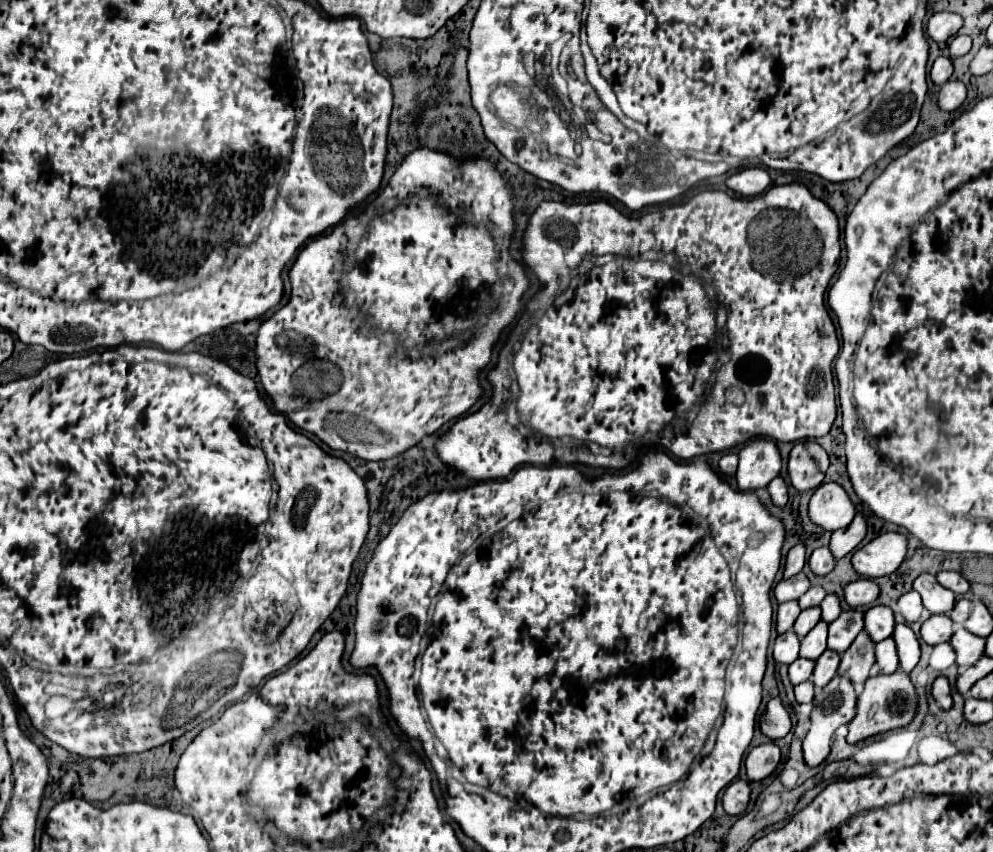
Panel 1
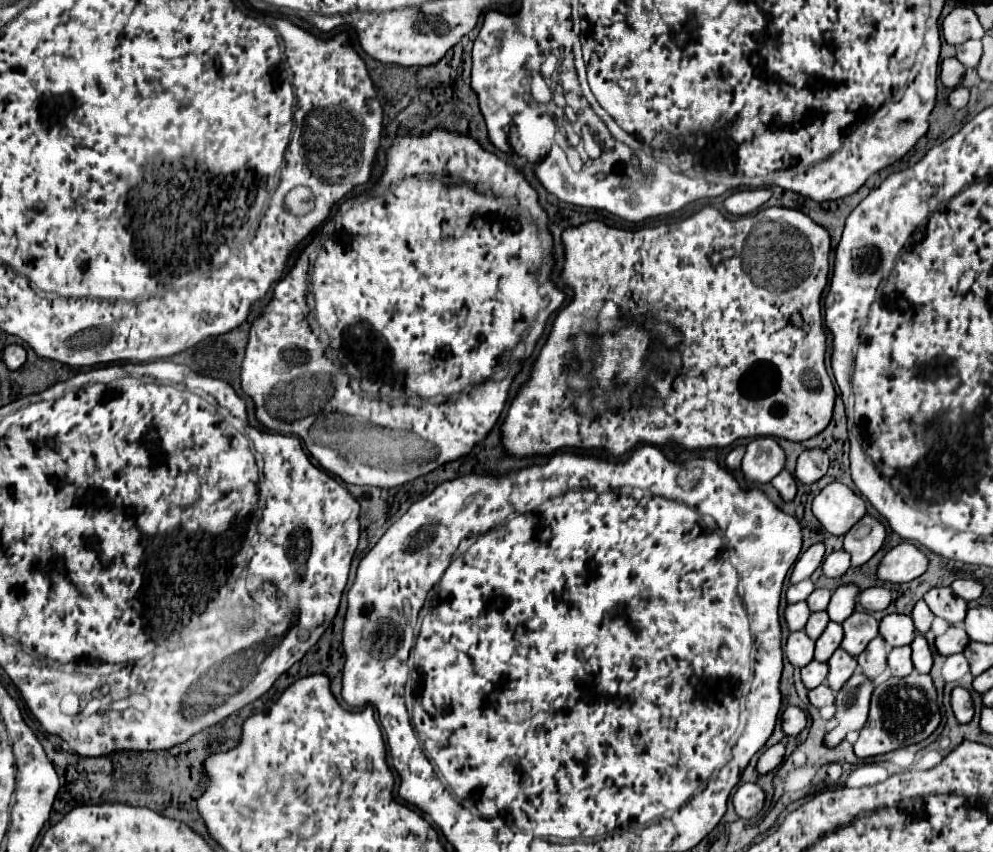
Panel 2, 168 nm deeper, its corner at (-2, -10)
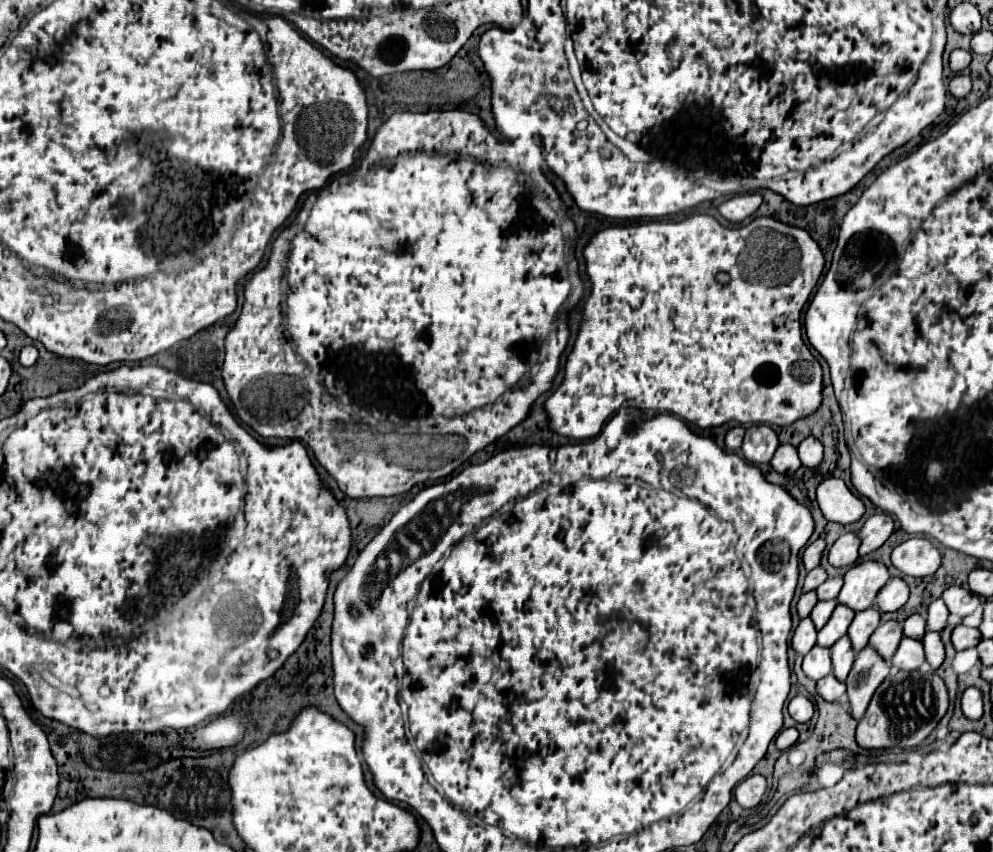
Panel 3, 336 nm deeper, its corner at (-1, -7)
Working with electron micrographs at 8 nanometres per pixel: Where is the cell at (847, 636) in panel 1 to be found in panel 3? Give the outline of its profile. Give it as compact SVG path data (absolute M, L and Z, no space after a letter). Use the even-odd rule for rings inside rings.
M870 607L870 609L856 613L856 617L848 629L848 637L852 641L854 651L860 651L868 645L868 639L878 625L880 625L880 613L876 609Z

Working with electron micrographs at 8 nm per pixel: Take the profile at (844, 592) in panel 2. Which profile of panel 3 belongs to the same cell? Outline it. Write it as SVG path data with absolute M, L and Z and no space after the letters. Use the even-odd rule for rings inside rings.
M862 561L852 565L844 573L844 587L838 595L838 603L848 605L854 611L864 611L874 605L878 591L890 581L890 573L880 561Z

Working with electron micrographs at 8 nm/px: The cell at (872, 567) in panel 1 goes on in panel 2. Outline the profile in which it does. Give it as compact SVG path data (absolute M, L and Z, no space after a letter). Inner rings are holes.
M901 542L891 548L877 566L877 580L881 582L911 582L913 578L921 576L927 568L925 554L909 542Z

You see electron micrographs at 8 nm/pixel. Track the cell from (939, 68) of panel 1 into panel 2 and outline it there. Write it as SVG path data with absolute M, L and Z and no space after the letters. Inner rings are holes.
M945 58L941 62L941 74L939 74L939 78L941 78L943 86L947 86L947 88L959 86L963 74L965 74L965 66L957 58Z

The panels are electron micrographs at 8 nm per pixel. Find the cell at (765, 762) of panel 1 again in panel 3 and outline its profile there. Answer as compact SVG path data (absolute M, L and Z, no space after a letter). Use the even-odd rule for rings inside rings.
M796 727L782 729L782 731L780 731L780 735L776 737L776 747L778 747L780 751L784 751L784 749L792 747L792 745L796 743L796 739L798 739L798 729L796 729Z

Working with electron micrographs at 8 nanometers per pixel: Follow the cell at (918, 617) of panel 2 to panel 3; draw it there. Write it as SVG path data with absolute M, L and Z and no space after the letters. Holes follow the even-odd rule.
M936 599L932 605L930 605L930 609L928 609L928 617L926 617L926 621L928 621L928 631L942 631L944 627L946 627L946 619L948 619L948 609L944 607L944 601L942 599Z

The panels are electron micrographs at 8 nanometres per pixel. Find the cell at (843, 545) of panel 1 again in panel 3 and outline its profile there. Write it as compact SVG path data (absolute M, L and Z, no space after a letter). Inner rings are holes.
M872 515L862 531L858 533L858 537L862 539L862 545L860 545L860 555L868 555L870 551L878 549L880 545L886 543L886 539L890 537L890 533L894 531L894 521L890 515Z

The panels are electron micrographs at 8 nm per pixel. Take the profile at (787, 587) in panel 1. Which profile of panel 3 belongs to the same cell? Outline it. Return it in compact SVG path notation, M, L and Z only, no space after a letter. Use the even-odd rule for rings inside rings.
M820 565L814 567L814 569L806 575L806 579L804 579L804 591L812 591L812 589L820 587L826 579L828 579L828 573L826 573Z

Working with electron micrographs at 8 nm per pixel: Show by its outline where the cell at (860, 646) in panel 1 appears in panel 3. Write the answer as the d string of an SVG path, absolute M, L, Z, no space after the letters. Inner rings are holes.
M884 621L878 625L878 629L870 637L870 645L890 663L892 655L896 653L896 647L900 645L904 633L900 621Z

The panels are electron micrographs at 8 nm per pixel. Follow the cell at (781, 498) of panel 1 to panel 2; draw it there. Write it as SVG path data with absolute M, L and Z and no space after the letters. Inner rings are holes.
M783 470L777 478L773 478L771 484L777 488L779 496L781 496L785 502L791 502L791 500L795 498L795 480L793 480L793 476L791 476L787 470Z

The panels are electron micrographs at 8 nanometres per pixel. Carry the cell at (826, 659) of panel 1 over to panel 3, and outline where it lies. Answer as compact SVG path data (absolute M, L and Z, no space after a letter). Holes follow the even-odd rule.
M848 635L838 639L838 643L830 647L830 651L832 651L834 675L836 675L836 679L844 681L852 669L852 663L854 663L854 651L852 651L852 643L850 643Z

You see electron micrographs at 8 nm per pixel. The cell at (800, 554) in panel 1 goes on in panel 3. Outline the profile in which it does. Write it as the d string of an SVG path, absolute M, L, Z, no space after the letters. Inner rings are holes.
M816 539L814 543L810 543L810 545L804 549L802 561L804 561L806 571L812 571L816 565L820 565L820 559L822 559L824 549L826 549L826 541L824 541L824 539Z

